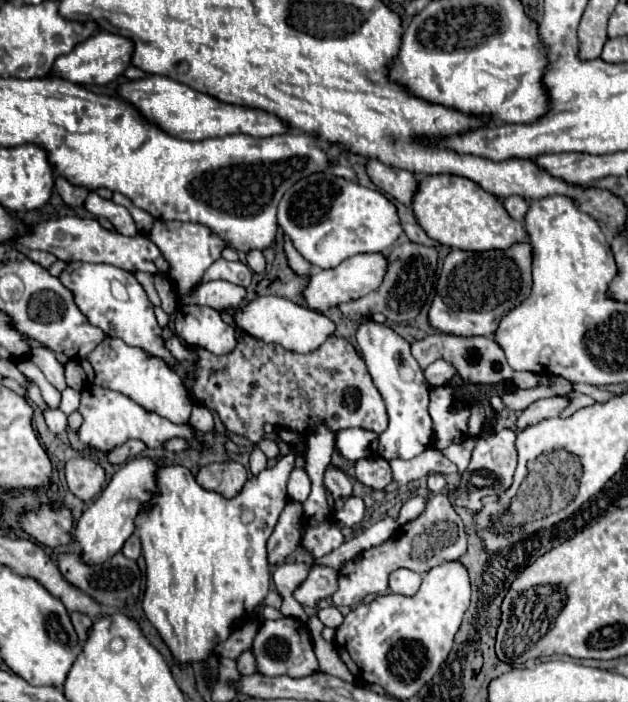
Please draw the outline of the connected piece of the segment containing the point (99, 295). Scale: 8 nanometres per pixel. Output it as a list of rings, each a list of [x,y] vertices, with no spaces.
[[[70,262],[60,274],[60,280],[66,288],[72,290],[76,306],[90,318],[90,324],[98,326],[106,336],[122,338],[130,346],[140,346],[148,354],[160,356],[166,364],[176,362],[174,356],[164,348],[162,328],[156,322],[154,306],[132,272],[126,272],[110,264]]]

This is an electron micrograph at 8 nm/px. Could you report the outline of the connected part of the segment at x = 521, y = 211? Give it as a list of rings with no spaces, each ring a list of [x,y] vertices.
[[[510,196],[510,198],[504,200],[504,208],[506,208],[506,212],[508,212],[514,220],[522,222],[524,216],[526,216],[528,204],[526,204],[522,198],[518,198],[518,196]]]

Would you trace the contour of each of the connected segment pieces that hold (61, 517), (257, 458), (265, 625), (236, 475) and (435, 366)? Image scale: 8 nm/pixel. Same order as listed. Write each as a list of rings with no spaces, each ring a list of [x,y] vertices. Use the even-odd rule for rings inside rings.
[[[42,506],[36,512],[30,512],[20,518],[20,526],[30,534],[38,544],[56,548],[70,542],[72,516],[70,510],[58,506]]]
[[[256,448],[256,450],[250,454],[250,472],[252,472],[252,476],[256,476],[256,474],[260,474],[264,468],[266,468],[266,456],[264,456],[262,450]]]
[[[278,618],[278,620],[266,620],[262,622],[254,642],[252,642],[252,652],[256,658],[256,670],[266,676],[292,676],[292,678],[302,678],[318,672],[318,660],[312,650],[312,638],[304,622],[296,618]]]
[[[222,462],[214,466],[208,464],[200,468],[196,480],[200,486],[206,486],[206,490],[214,490],[224,498],[234,498],[246,484],[248,472],[238,462]]]
[[[436,360],[432,362],[426,370],[424,370],[424,378],[426,382],[434,388],[434,386],[442,386],[446,384],[450,378],[456,376],[456,370],[454,366],[450,366],[446,360]]]

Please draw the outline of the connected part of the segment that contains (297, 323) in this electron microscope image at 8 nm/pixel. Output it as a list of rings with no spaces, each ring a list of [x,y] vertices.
[[[280,296],[256,298],[244,310],[238,310],[234,314],[234,322],[236,322],[238,328],[246,330],[254,338],[260,338],[264,342],[280,344],[286,350],[292,350],[292,352],[298,352],[298,354],[314,352],[336,330],[336,324],[326,314],[314,312],[310,308],[304,308],[304,306],[296,304],[296,302],[292,302],[288,298],[280,298]]]

